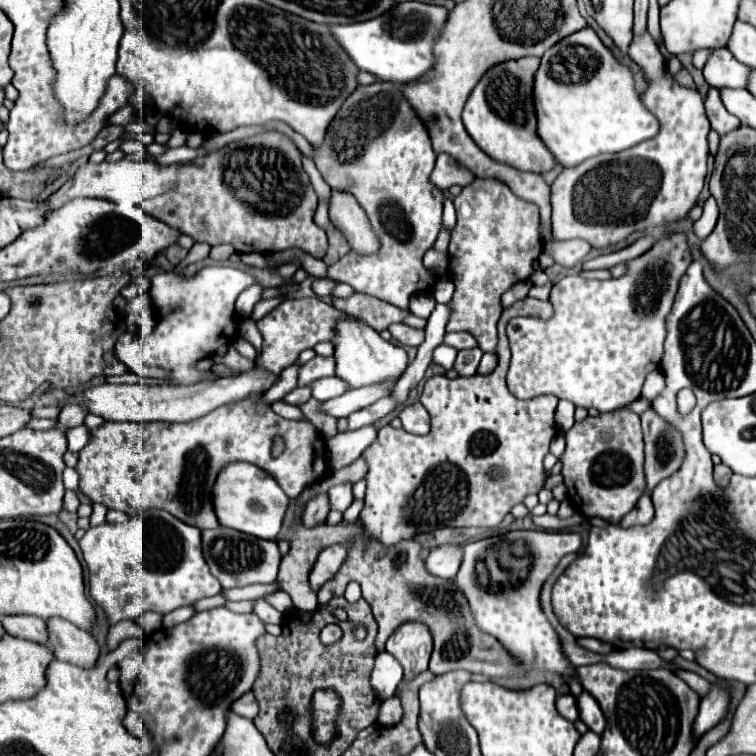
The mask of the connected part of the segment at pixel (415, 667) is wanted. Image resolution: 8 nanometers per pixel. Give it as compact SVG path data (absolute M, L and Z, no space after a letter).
M421 622L401 624L387 640L387 652L401 662L405 670L405 682L427 670L431 650L433 642L429 628Z

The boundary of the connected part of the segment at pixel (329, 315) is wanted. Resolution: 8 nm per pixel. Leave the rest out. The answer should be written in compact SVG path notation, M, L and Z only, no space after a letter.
M287 298L287 300L283 300L275 310L271 310L265 318L261 318L257 322L257 328L263 336L263 348L257 358L257 364L261 364L263 368L267 368L271 372L281 374L287 366L291 366L297 360L297 356L303 350L313 348L319 342L331 342L337 334L337 322L347 320L347 318L351 318L351 316L333 308L331 304L327 304L319 298L301 298L301 300Z

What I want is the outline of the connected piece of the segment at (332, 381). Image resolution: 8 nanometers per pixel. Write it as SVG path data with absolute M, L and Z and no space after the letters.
M329 376L329 378L315 380L311 384L311 388L313 388L313 398L317 398L319 402L325 402L329 398L335 398L335 396L343 394L347 390L347 384L337 376Z

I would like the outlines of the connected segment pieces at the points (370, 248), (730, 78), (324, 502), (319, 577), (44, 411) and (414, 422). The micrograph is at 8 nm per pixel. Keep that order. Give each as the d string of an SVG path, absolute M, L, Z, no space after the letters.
M333 192L329 204L329 218L335 228L347 236L347 242L357 254L373 254L379 250L381 242L375 236L365 210L347 192Z
M717 48L709 56L703 76L713 88L747 88L751 68L737 62L727 48Z
M321 494L307 502L301 520L307 528L315 528L327 520L327 514L329 514L329 498L327 494Z
M333 544L319 554L319 558L313 566L313 572L311 572L311 580L309 580L313 592L319 592L321 586L337 574L341 564L345 562L345 556L347 556L347 546L345 544Z
M47 406L31 409L34 418L57 419L61 410L57 406Z
M413 402L413 404L407 404L401 412L399 412L399 418L403 422L403 428L411 434L429 434L429 428L431 428L431 418L427 414L427 410L423 408L421 402Z

